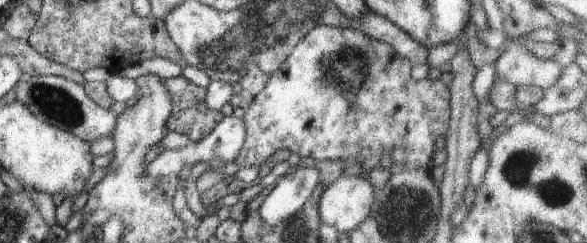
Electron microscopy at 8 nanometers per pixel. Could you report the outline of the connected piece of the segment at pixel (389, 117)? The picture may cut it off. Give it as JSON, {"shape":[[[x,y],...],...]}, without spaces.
{"shape":[[[315,26],[306,36],[299,41],[294,47],[294,50],[288,55],[288,58],[280,65],[280,68],[270,75],[266,88],[258,93],[249,103],[246,108],[246,114],[242,118],[246,125],[247,135],[242,147],[238,153],[235,163],[238,163],[240,168],[256,165],[263,167],[268,157],[271,157],[276,151],[287,150],[290,153],[297,153],[300,158],[314,158],[318,160],[338,160],[346,159],[350,156],[366,160],[371,158],[375,153],[382,155],[389,154],[392,159],[392,166],[388,170],[390,174],[398,174],[414,169],[427,169],[432,167],[433,156],[438,150],[436,140],[438,137],[445,137],[449,129],[450,120],[450,91],[449,87],[440,80],[424,79],[416,81],[411,77],[411,64],[408,59],[401,57],[394,51],[390,45],[382,41],[373,39],[364,33],[361,33],[356,27],[353,28],[338,28],[335,26]]]}

